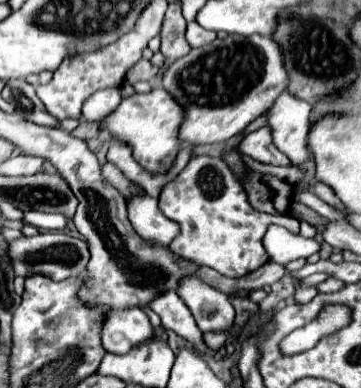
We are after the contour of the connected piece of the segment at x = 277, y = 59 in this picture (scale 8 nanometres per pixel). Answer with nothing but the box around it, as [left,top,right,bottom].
[162,34,288,144]

